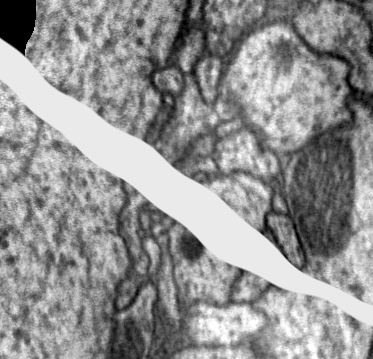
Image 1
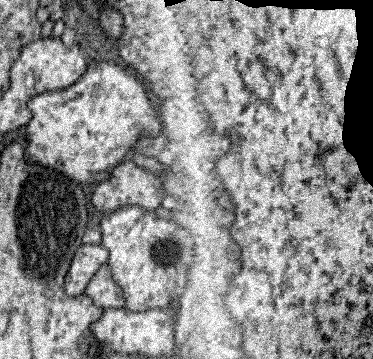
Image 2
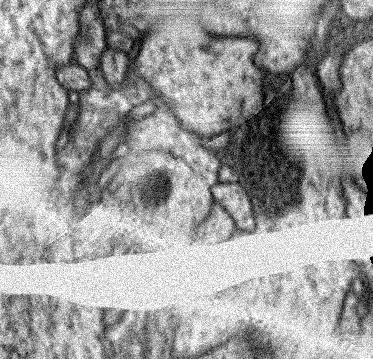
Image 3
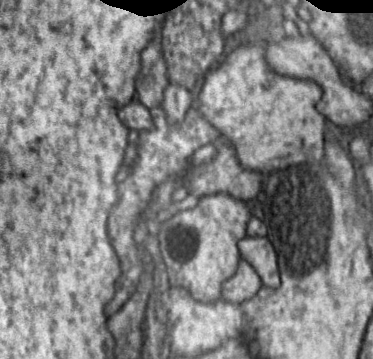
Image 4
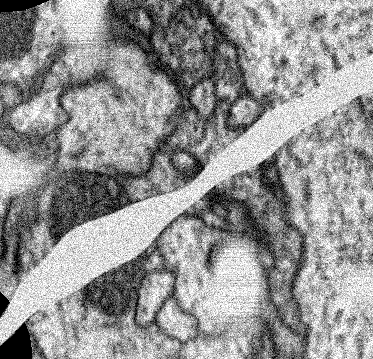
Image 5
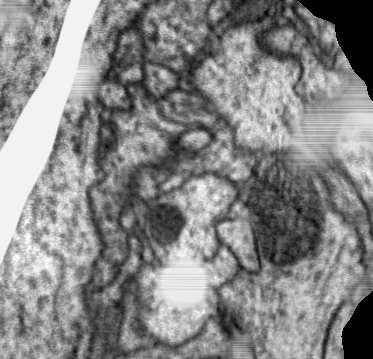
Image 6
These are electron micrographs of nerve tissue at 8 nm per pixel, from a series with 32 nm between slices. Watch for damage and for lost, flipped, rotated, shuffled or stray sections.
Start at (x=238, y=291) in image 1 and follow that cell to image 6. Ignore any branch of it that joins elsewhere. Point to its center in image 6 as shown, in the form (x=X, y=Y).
(x=223, y=268)

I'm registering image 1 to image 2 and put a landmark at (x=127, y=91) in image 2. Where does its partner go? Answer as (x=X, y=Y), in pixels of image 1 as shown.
(x=255, y=49)

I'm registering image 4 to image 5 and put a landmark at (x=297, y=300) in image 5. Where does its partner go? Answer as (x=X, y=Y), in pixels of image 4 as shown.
(x=115, y=278)

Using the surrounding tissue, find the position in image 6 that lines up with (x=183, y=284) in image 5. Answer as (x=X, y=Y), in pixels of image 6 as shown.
(x=208, y=234)

